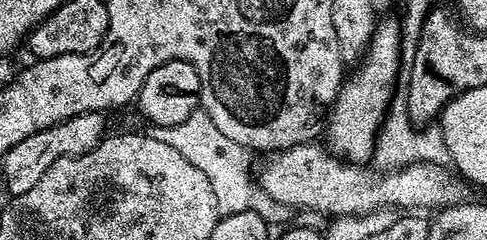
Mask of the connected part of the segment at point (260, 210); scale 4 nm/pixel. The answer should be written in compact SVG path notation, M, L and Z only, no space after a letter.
M198 107L191 115L187 115L183 123L158 128L155 135L163 143L175 147L175 151L179 151L179 155L183 155L183 159L187 159L191 167L199 167L199 171L203 171L207 183L211 183L218 214L235 215L251 211L267 223L288 219L290 206L273 198L265 185L258 178L257 181L253 178L253 173L249 170L250 150L227 139L227 135L223 135L223 131L219 131L219 127L215 127L215 123L211 123L211 119L205 116L204 109Z

